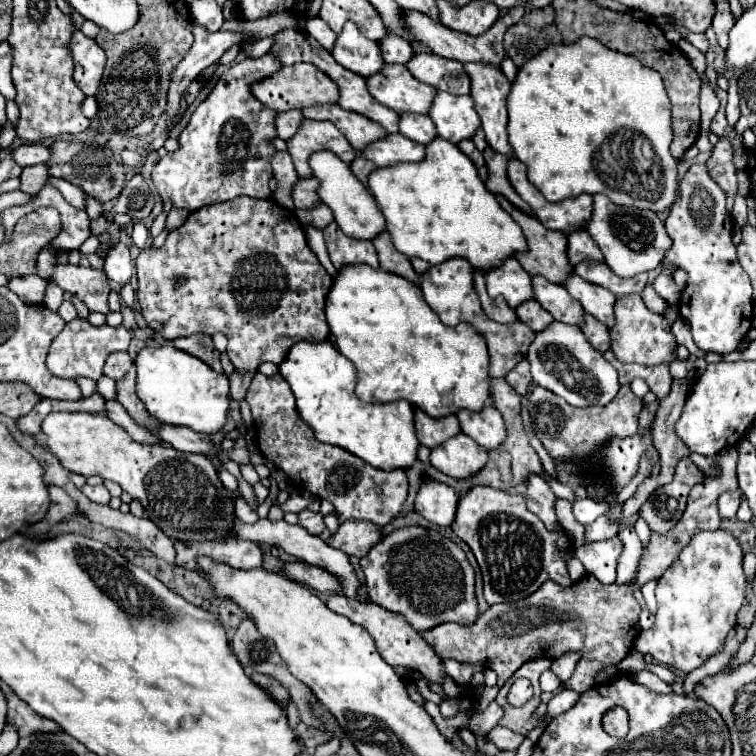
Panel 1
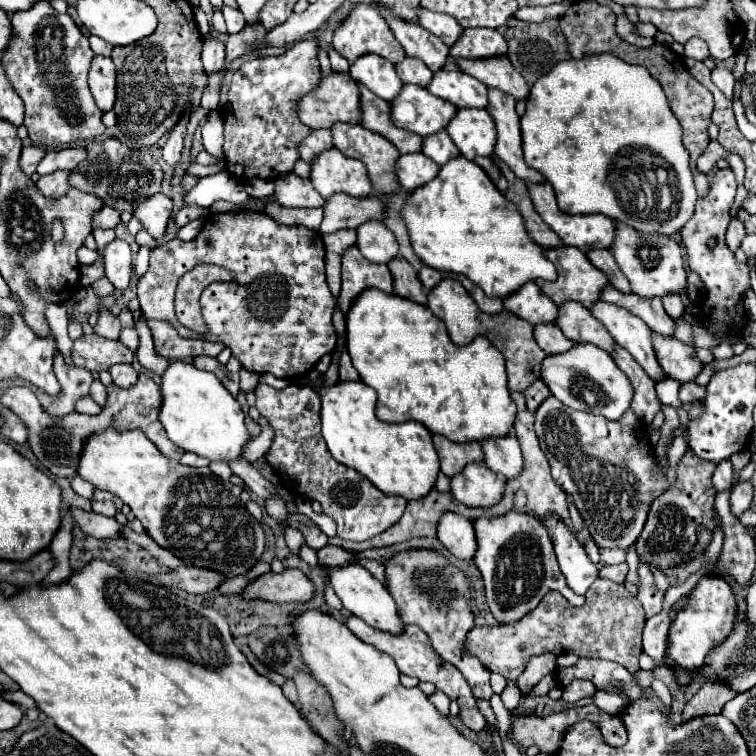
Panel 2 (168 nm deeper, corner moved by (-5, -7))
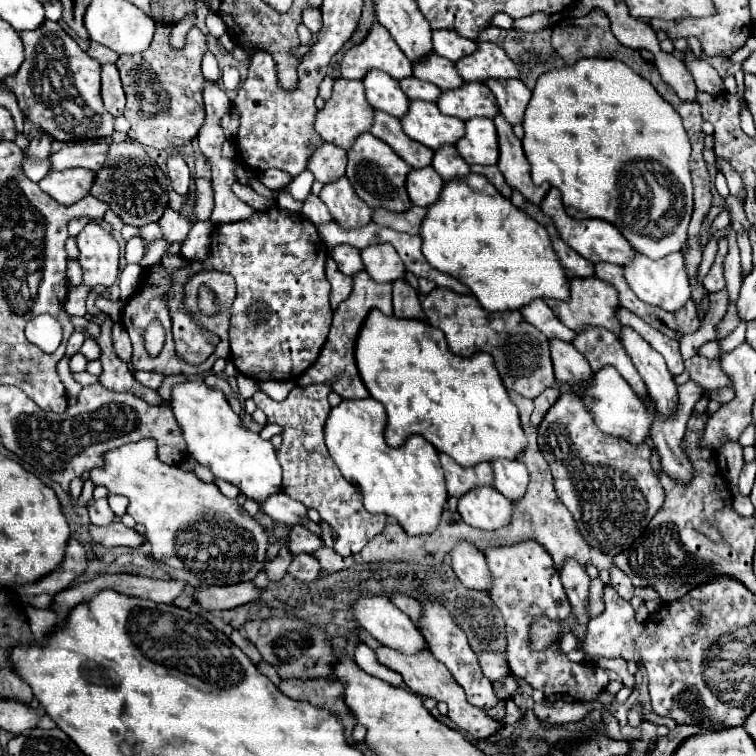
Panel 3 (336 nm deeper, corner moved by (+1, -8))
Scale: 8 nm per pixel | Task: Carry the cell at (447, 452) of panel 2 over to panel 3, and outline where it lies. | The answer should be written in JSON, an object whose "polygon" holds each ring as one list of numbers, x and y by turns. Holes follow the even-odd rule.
{"polygon":[[439,455,441,467,445,471,445,481,447,481,447,491,449,495,457,497,469,493,475,487,491,485,493,483,493,469,489,463,479,463,475,467,461,467,449,459,449,455]]}

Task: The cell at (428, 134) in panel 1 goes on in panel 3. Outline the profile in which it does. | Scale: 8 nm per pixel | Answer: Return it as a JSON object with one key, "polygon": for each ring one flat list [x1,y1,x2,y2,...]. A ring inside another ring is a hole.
{"polygon":[[441,147,433,157,433,169,441,175,441,179,445,183,471,173,469,165,461,159,461,155,457,153,455,147]]}

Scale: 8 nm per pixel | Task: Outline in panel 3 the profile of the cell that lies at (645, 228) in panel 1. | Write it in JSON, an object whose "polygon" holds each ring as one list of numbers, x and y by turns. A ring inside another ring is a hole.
{"polygon":[[637,253,635,259,623,267,625,269,625,279,629,283,629,287,633,289,633,293,655,307,661,307,669,313,677,313,689,299,691,299,691,287,689,287,689,277,685,273,685,265,683,265,683,255,681,253,671,253,665,259,659,261,651,261,649,257,645,257,643,253]]}

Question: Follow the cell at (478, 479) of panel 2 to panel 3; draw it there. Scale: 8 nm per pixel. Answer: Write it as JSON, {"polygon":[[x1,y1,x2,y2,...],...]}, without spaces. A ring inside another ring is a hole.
{"polygon":[[477,487,459,499,459,515,475,529,495,531,511,523,513,503,495,487]]}

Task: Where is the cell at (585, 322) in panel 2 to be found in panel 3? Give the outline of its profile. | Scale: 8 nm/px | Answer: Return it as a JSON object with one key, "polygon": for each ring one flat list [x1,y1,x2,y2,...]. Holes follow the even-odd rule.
{"polygon":[[589,327,585,333,575,337,573,347,589,361,593,373,601,371,607,365,615,367,623,375,623,379,633,387,633,391,643,401,651,403,647,387,645,387,641,375,633,367,633,361,629,359,629,355,623,349,621,341,611,331,601,329,601,327]]}

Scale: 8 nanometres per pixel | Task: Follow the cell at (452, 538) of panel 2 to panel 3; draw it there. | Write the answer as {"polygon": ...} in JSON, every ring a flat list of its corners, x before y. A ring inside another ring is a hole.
{"polygon":[[459,541,451,553,451,567,459,581,467,589,489,591,491,573,485,563,485,555,467,541]]}

